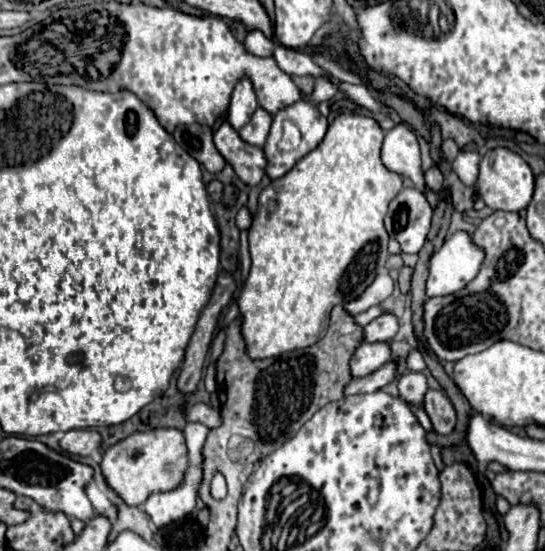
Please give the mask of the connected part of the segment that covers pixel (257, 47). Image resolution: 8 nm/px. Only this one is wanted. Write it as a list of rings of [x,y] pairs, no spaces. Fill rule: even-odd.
[[[247,36],[243,44],[245,44],[245,50],[253,56],[273,56],[273,50],[275,50],[275,42],[271,42],[265,36]]]

